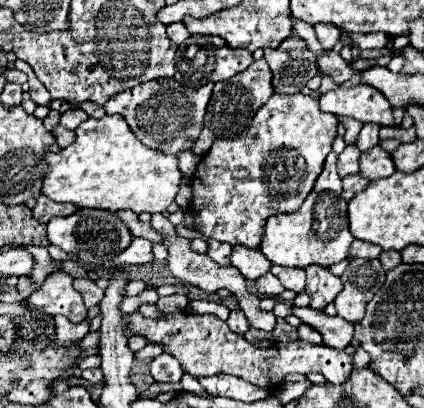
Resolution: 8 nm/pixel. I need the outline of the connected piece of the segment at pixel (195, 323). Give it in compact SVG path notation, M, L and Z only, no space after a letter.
M135 310L127 318L129 318L127 328L131 334L145 336L147 342L163 346L163 352L177 358L181 368L195 378L215 376L215 374L233 374L255 386L275 390L287 374L319 372L327 376L327 382L343 384L353 370L353 358L345 350L335 350L325 344L311 344L305 340L295 340L295 342L275 344L271 348L255 348L243 336L229 332L227 324L213 314L199 316L199 314L189 314L187 310L183 310L175 314L163 314L161 318L145 318L139 310Z

